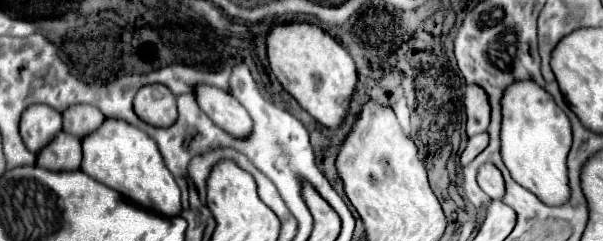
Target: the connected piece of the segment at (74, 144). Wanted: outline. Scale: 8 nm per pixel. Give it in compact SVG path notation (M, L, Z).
M60 132L46 150L42 150L36 158L36 164L50 172L74 172L80 170L82 164L82 142L78 138Z

